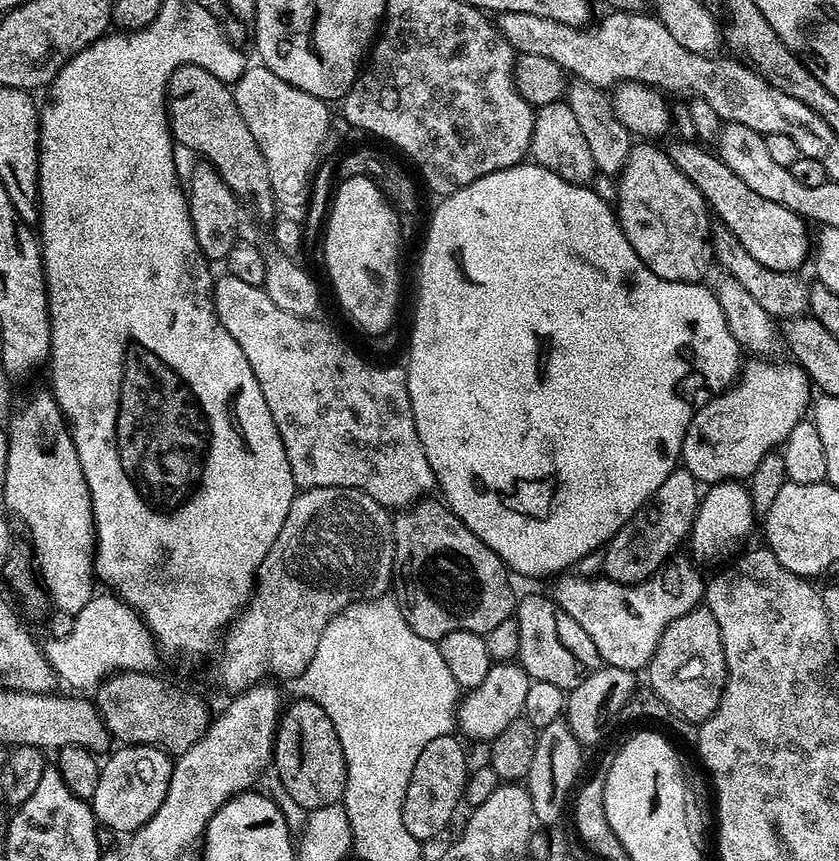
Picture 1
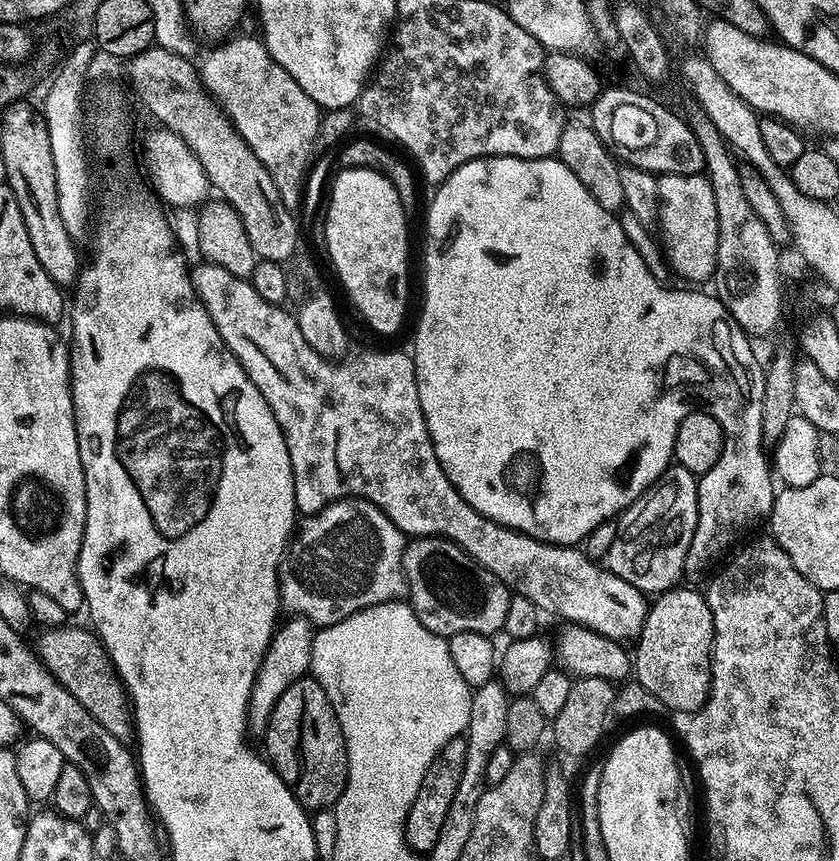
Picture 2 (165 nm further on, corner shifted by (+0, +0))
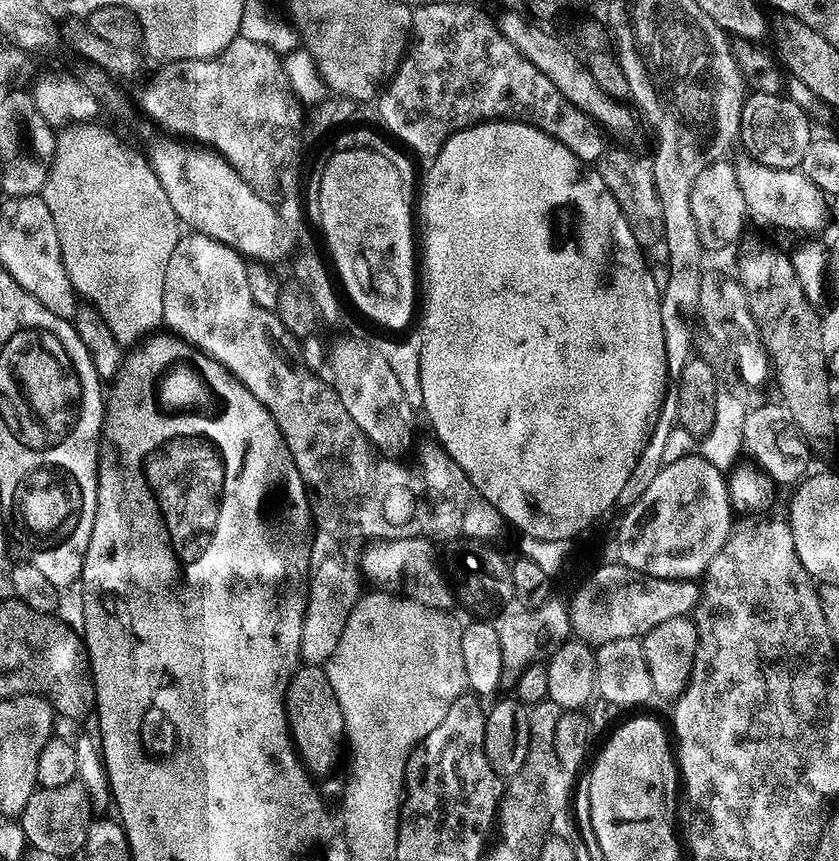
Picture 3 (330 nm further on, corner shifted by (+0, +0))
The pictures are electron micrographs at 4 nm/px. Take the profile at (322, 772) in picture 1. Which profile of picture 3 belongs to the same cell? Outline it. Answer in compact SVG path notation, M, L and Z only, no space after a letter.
M321 665L297 667L284 695L284 709L293 747L309 775L319 778L330 773L338 760L340 748L342 752L346 733L341 707Z

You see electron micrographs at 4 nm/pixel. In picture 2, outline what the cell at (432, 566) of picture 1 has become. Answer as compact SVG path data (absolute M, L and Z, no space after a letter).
M417 536L409 539L404 545L404 573L408 579L407 603L411 604L418 622L422 622L426 630L447 638L463 632L492 636L503 629L510 589L453 540L445 540L443 536Z

